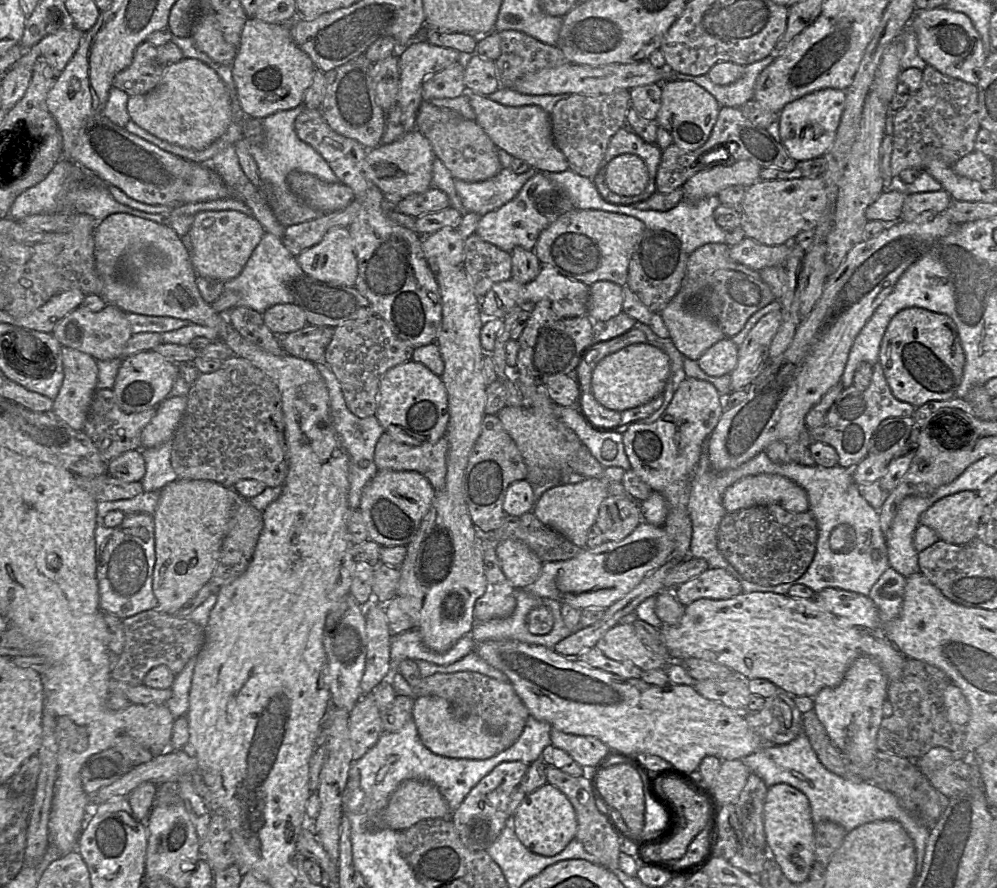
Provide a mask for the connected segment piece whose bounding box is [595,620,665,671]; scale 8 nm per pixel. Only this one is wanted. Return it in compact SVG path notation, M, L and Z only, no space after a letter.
M630 620L609 629L595 648L612 660L631 663L642 671L665 669L665 661L642 643Z

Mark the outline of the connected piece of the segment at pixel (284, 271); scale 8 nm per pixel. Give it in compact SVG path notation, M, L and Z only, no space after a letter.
M265 232L241 273L230 280L222 282L224 290L231 290L240 295L237 306L247 306L260 314L275 304L290 304L294 298L288 289L288 282L302 275L296 256L283 245L281 238Z

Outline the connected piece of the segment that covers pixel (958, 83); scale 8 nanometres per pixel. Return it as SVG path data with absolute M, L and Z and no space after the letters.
M927 65L919 90L903 108L891 114L894 131L890 167L893 178L899 178L900 173L908 168L922 170L926 146L939 147L942 159L949 165L975 150L975 140L981 126L978 89L974 84L946 76Z

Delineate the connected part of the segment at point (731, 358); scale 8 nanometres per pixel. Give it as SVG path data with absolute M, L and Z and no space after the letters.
M725 337L707 349L697 362L709 376L730 374L738 363L738 349L731 338Z

